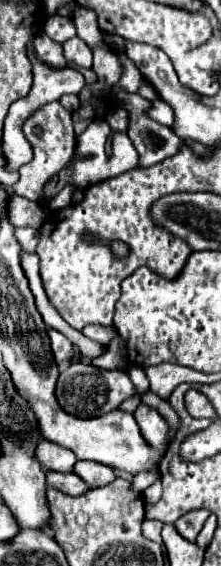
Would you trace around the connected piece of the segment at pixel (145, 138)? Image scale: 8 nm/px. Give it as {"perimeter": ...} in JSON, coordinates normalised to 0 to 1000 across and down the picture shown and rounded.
{"perimeter":[[[520,155],[516,166],[534,186],[579,194],[579,244],[633,272],[633,293],[688,293],[805,272],[824,247],[787,237],[787,230],[670,208],[661,198],[688,187],[679,177],[534,155]]]}

